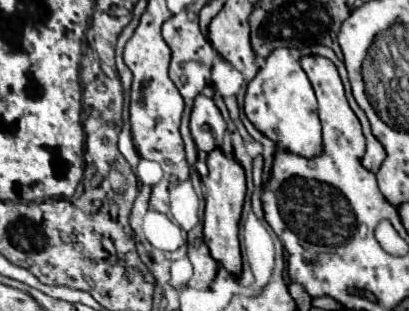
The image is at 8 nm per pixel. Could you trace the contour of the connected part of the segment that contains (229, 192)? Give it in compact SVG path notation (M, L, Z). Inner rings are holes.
M213 148L207 156L207 176L203 178L205 186L205 220L203 220L203 238L211 250L211 256L229 272L239 276L241 272L241 252L239 252L239 220L245 200L245 170L235 160L225 156L221 148Z

